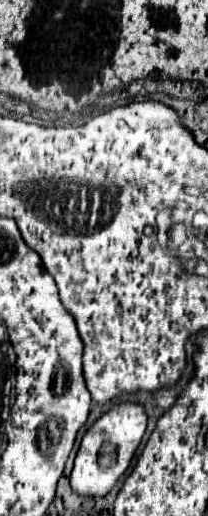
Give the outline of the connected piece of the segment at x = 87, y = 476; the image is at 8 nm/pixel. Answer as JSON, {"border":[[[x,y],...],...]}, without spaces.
{"border":[[[117,403],[109,407],[95,423],[89,427],[81,439],[75,467],[71,471],[71,487],[79,495],[87,497],[103,497],[111,491],[117,479],[127,471],[135,449],[139,447],[147,429],[147,413],[139,403]]]}

